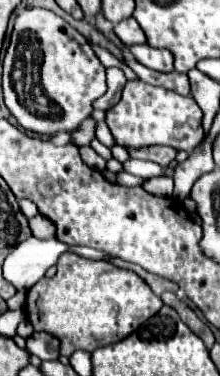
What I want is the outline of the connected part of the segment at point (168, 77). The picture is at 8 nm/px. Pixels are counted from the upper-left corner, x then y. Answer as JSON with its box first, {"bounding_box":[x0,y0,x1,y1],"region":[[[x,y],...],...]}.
{"bounding_box":[125,58,189,96],"region":[[[127,58],[125,64],[131,70],[137,72],[139,80],[143,80],[147,84],[153,84],[153,86],[161,86],[161,88],[173,90],[173,92],[177,92],[181,96],[189,96],[189,78],[187,78],[187,74],[181,74],[181,72],[169,72],[169,74],[155,72],[155,70],[149,70],[143,64],[139,64],[135,58]]]}

